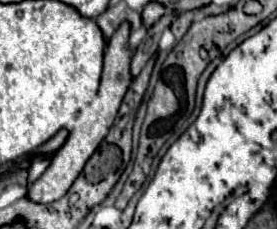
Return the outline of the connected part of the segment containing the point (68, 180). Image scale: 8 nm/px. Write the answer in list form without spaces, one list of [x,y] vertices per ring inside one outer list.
[[[122,23],[120,29],[112,35],[112,39],[108,41],[106,49],[104,49],[104,71],[102,71],[102,81],[100,81],[100,89],[98,95],[94,97],[94,101],[90,103],[90,109],[84,109],[76,119],[74,119],[74,127],[70,131],[70,137],[66,139],[66,143],[62,145],[62,149],[52,157],[48,169],[42,173],[40,179],[36,179],[30,187],[26,197],[34,203],[52,203],[58,201],[74,183],[74,179],[80,175],[80,171],[84,169],[86,161],[90,159],[90,155],[98,149],[98,143],[106,137],[108,129],[114,123],[114,117],[118,113],[118,107],[122,103],[124,93],[128,91],[132,77],[130,77],[130,47],[128,47],[128,35],[130,35],[130,25]]]

